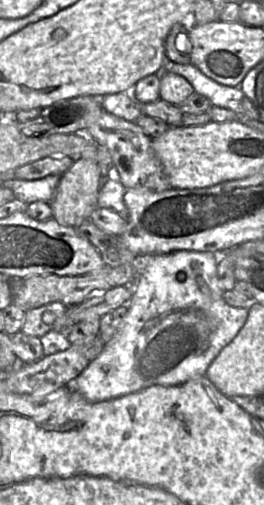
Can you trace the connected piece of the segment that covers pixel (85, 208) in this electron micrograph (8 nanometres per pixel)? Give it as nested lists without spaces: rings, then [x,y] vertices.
[[[80,157],[61,175],[51,201],[53,218],[65,226],[78,226],[98,207],[101,174],[96,159]]]

